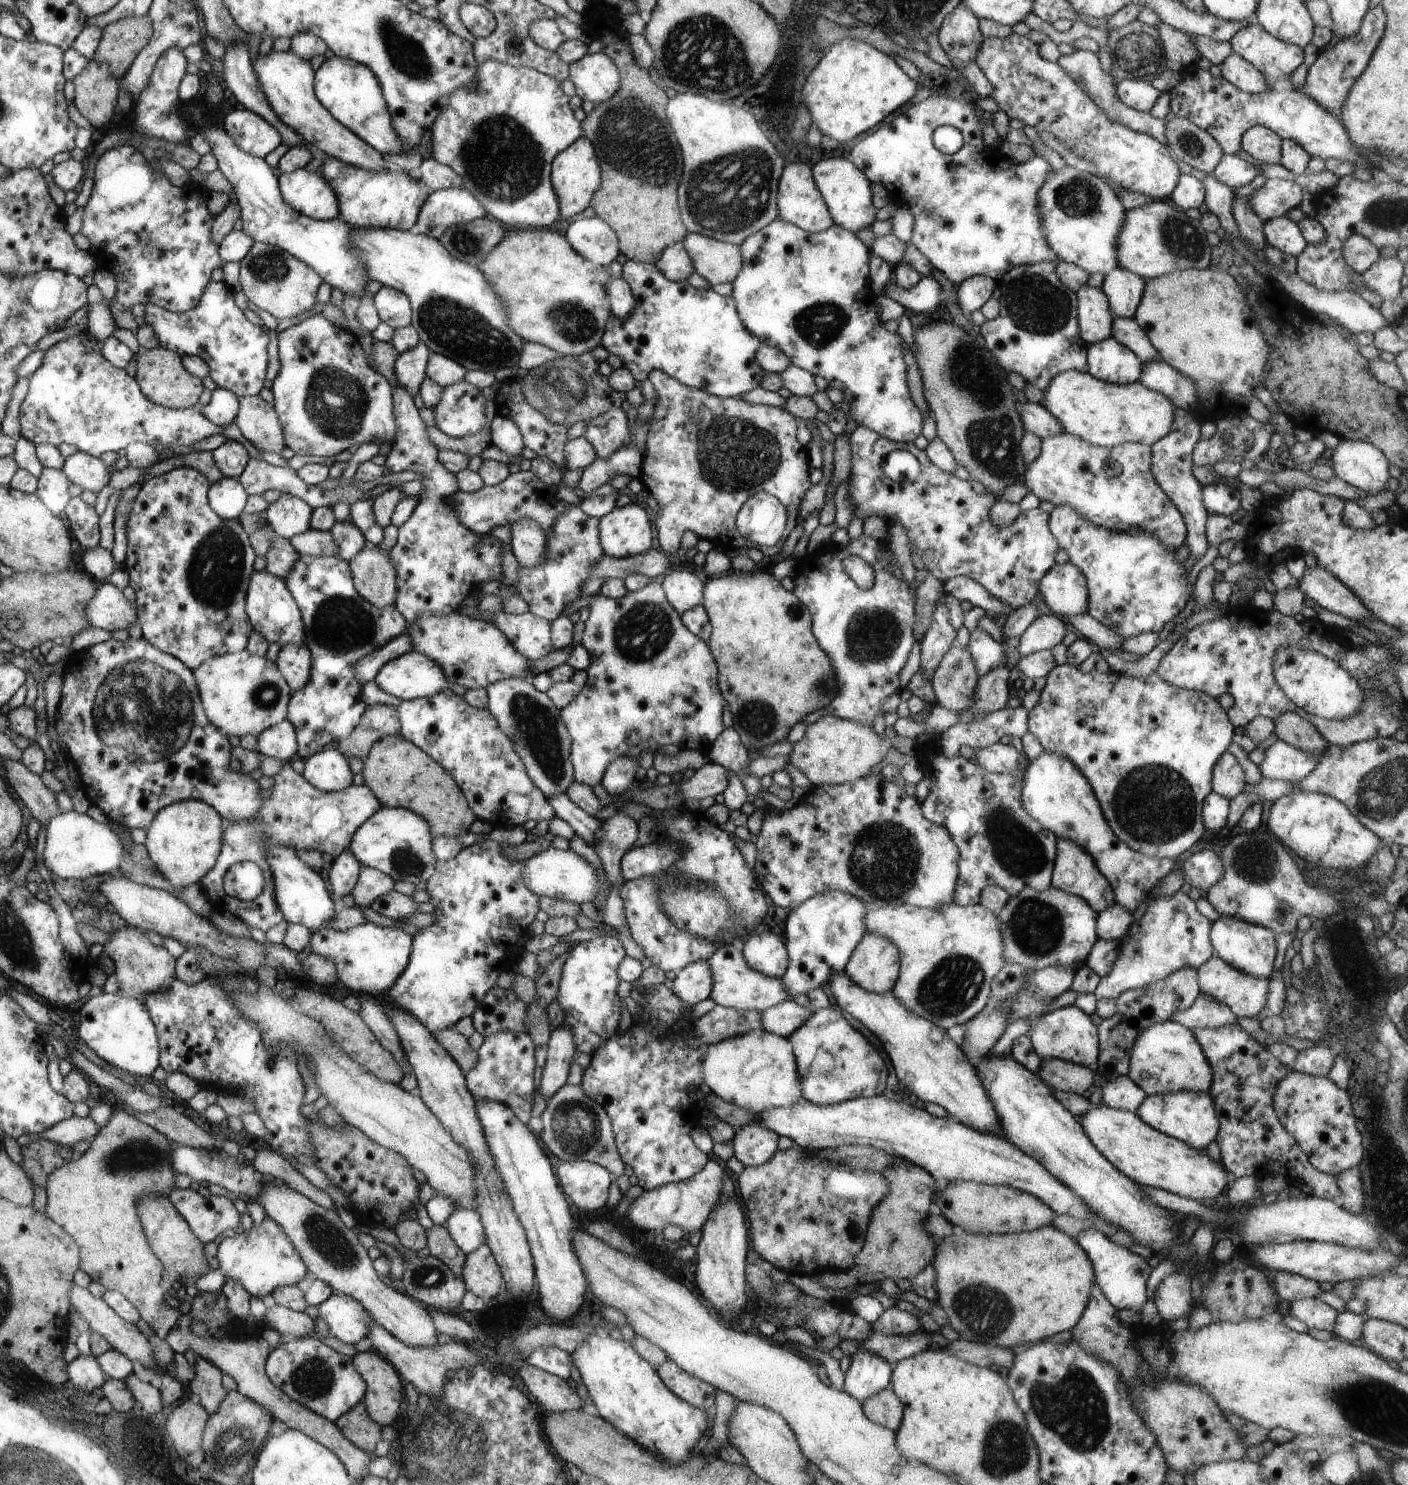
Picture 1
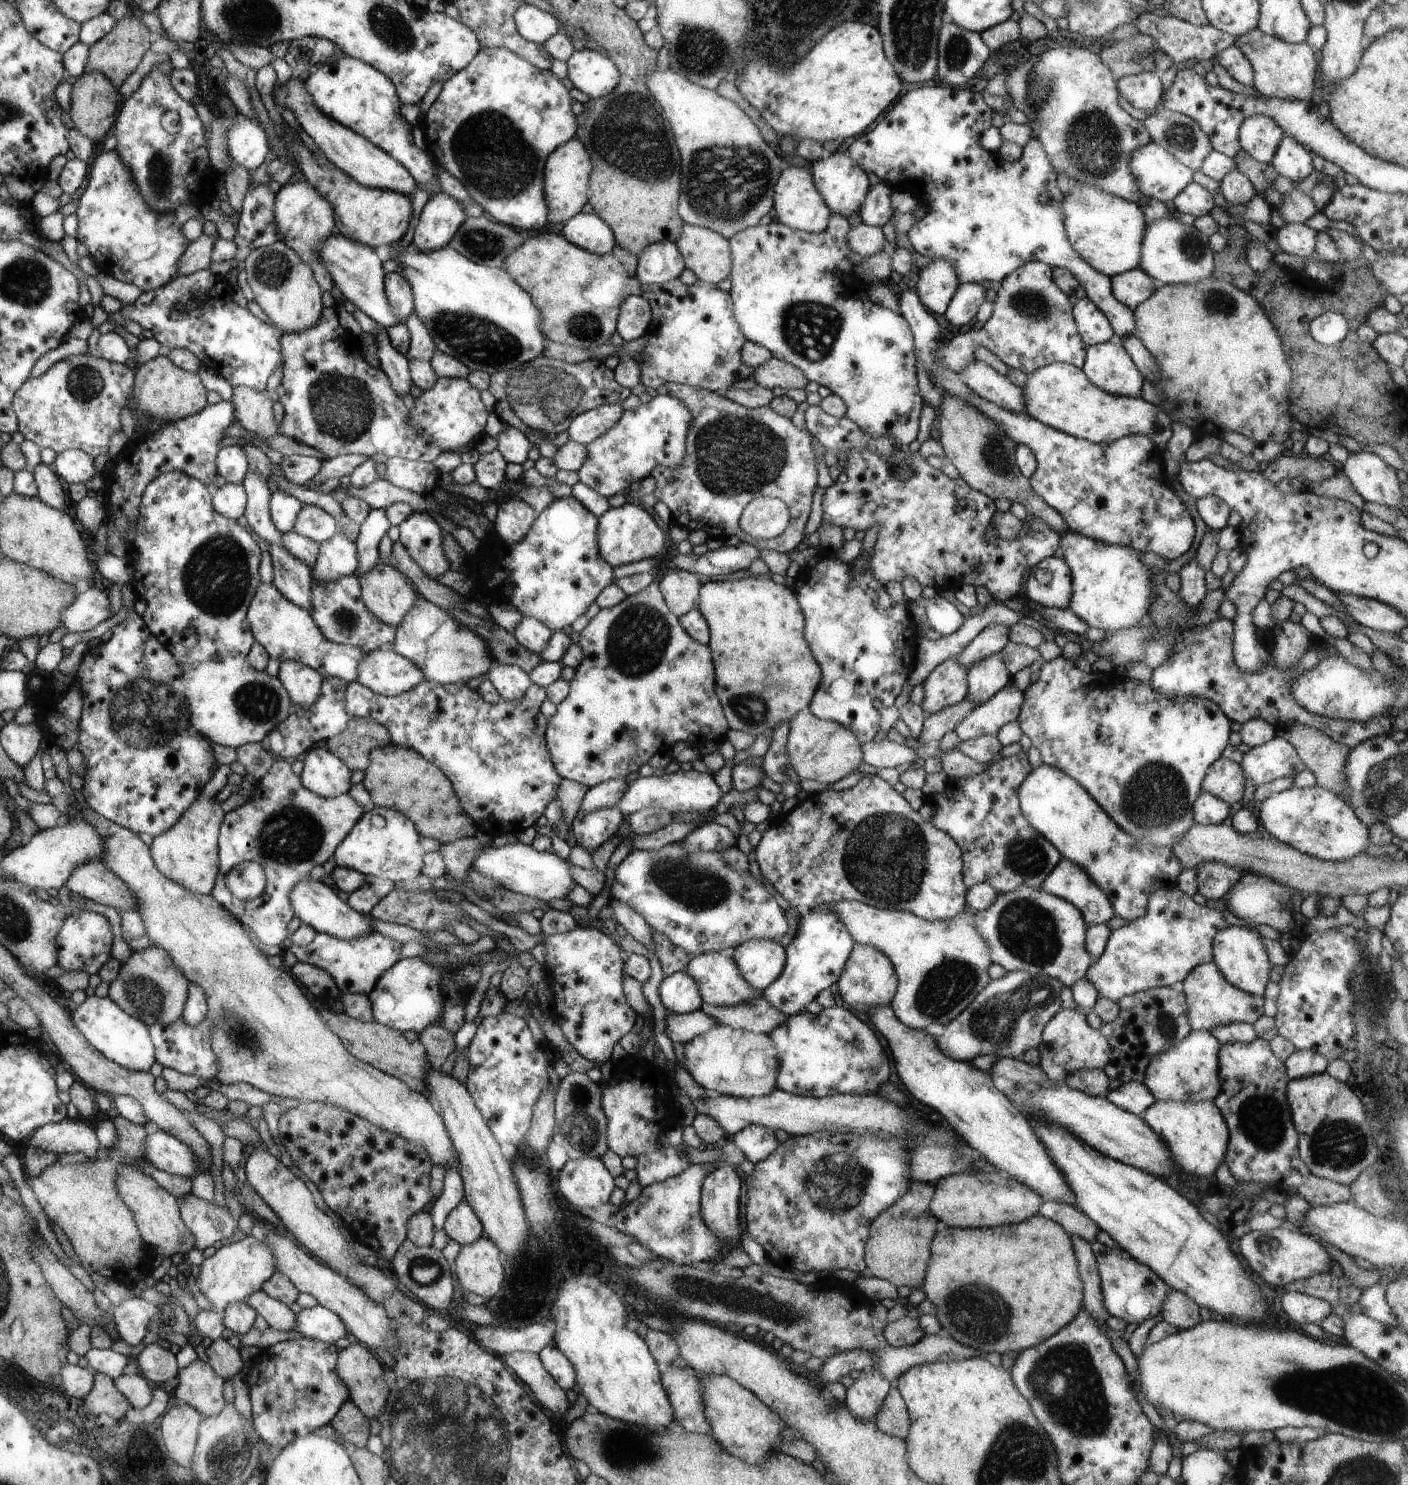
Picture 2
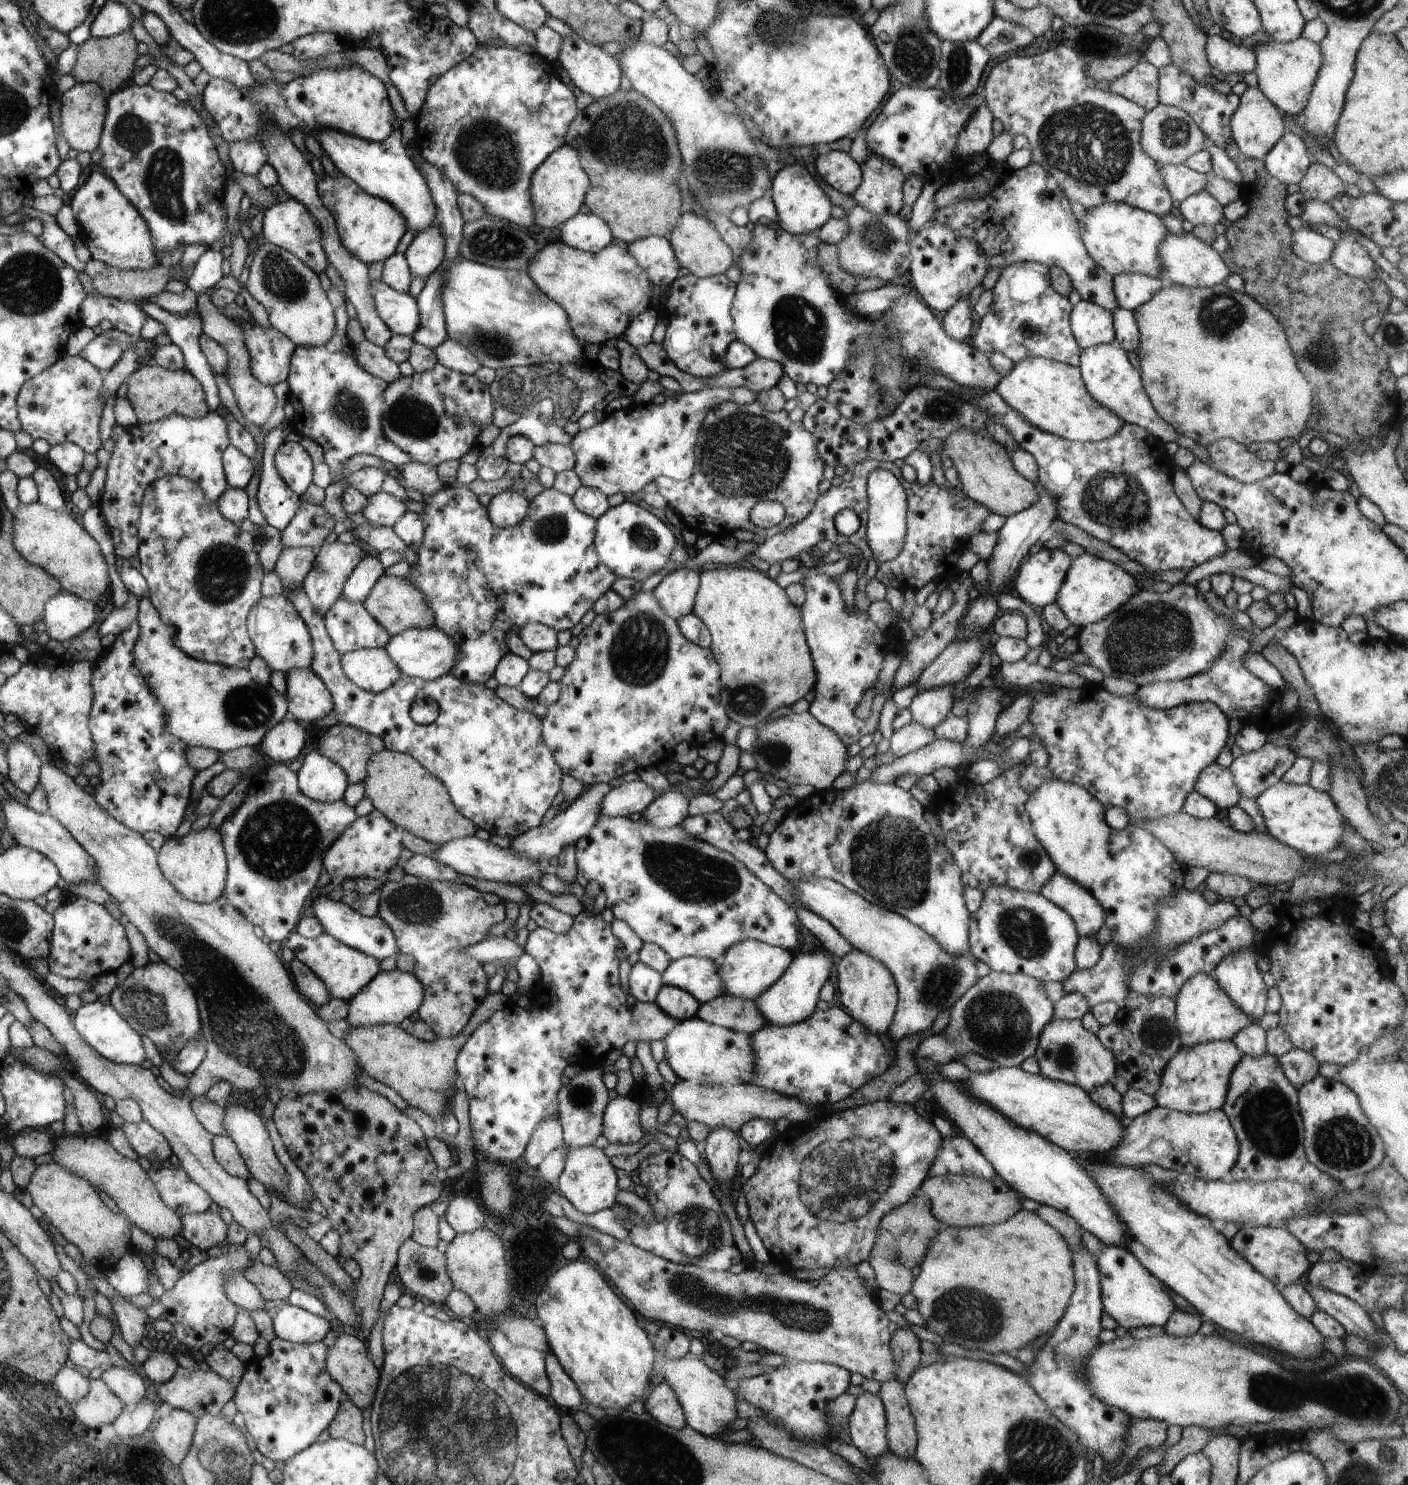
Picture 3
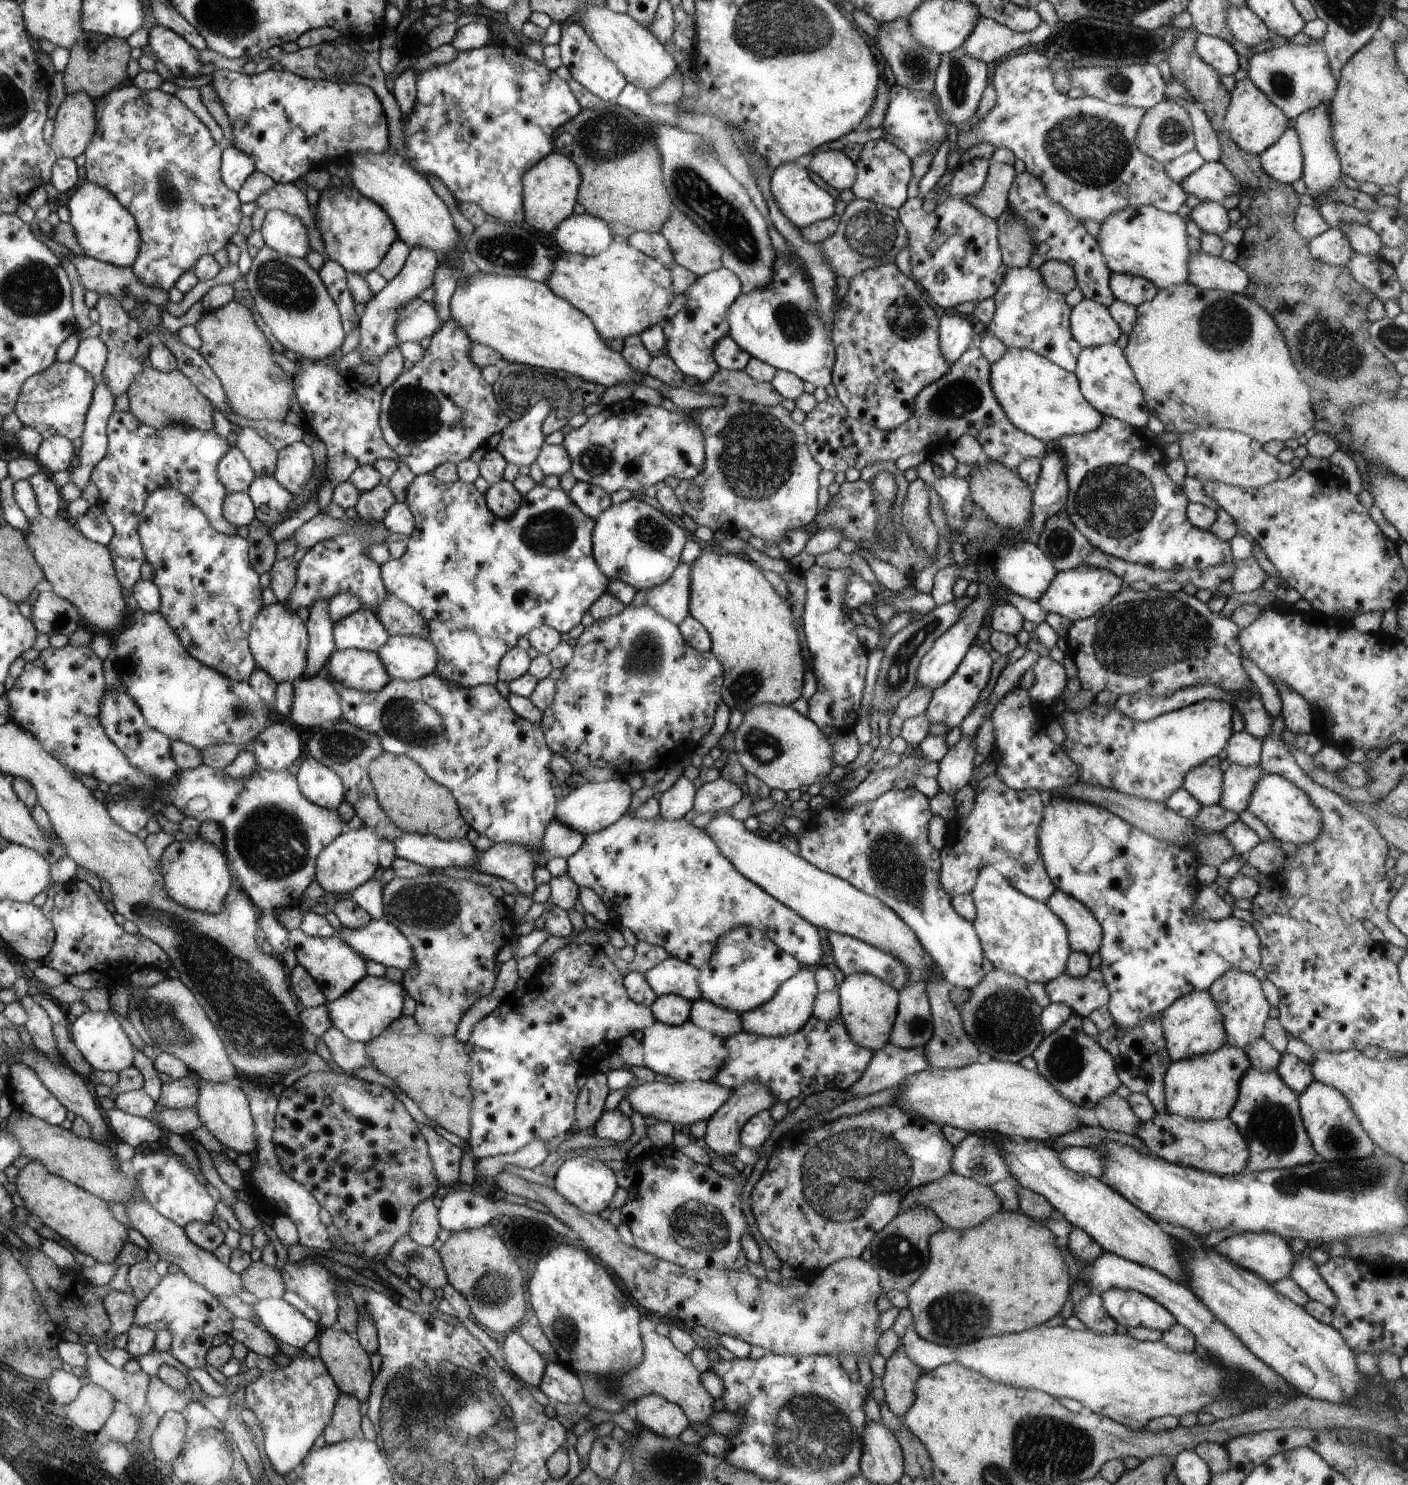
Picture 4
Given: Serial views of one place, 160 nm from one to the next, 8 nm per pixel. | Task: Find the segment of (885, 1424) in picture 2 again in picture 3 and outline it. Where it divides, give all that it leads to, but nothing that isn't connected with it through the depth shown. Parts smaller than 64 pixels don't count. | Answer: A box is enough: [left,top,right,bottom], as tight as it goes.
[878,1379,917,1458]

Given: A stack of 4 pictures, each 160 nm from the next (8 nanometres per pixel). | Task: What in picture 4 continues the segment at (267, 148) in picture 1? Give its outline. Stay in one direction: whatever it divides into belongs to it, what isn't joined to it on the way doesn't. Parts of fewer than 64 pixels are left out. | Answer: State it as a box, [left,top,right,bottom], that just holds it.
[222,145,256,192]

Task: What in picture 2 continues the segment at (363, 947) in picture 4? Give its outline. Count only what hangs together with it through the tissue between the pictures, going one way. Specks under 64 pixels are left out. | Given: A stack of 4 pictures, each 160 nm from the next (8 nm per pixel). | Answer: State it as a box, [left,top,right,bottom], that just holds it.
[289,878,376,940]

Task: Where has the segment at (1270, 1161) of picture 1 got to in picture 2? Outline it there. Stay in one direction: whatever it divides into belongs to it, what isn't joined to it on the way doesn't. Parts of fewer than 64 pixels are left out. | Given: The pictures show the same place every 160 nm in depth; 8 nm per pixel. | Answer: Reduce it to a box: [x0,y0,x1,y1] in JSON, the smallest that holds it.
[1212,1037,1351,1207]

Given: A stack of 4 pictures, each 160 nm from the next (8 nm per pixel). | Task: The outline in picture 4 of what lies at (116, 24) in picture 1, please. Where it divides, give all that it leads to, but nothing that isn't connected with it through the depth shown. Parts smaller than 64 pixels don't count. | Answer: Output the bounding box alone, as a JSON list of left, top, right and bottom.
[64,32,130,101]

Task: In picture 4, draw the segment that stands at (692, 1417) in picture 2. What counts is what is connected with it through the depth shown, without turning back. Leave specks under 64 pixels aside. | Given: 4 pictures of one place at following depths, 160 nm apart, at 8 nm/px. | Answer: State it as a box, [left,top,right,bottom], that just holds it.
[634,1395,691,1438]

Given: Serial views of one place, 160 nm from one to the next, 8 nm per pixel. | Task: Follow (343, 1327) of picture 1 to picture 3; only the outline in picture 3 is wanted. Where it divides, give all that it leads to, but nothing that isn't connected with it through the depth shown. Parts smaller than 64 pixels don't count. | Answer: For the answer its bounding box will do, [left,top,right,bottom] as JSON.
[272,1305,332,1343]

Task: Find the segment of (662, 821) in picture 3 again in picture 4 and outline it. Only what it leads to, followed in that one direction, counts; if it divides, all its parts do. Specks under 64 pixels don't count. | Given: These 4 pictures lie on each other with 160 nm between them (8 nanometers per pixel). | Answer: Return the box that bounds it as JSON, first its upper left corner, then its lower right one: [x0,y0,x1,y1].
[659,775,697,821]

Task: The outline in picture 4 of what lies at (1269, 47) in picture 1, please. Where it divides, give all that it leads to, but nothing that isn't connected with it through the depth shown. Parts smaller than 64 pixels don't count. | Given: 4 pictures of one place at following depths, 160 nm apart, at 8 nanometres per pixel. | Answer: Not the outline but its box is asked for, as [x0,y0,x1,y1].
[1247,43,1338,119]

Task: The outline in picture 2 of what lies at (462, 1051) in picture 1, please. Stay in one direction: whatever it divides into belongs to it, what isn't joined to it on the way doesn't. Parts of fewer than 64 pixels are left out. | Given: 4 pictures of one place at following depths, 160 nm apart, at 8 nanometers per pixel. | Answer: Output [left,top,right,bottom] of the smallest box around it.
[417,1023,456,1067]

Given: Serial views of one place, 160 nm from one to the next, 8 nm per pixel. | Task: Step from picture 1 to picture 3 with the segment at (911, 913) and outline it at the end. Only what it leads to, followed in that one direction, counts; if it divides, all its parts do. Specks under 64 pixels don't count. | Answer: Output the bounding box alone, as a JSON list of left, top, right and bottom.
[792,877,978,1042]

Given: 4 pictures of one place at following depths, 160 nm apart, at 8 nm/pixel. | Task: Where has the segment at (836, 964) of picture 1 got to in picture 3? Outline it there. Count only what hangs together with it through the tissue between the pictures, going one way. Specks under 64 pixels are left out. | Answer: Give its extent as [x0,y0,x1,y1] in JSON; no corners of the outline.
[756,947,838,1025]

